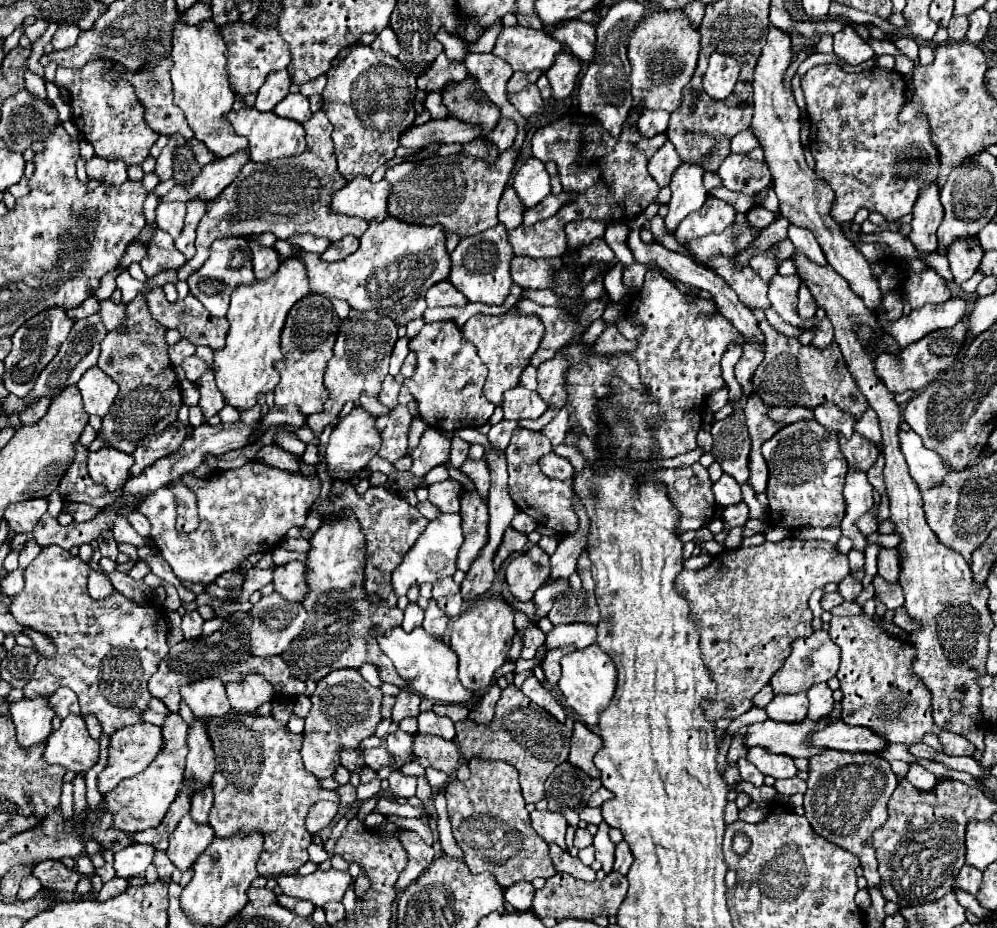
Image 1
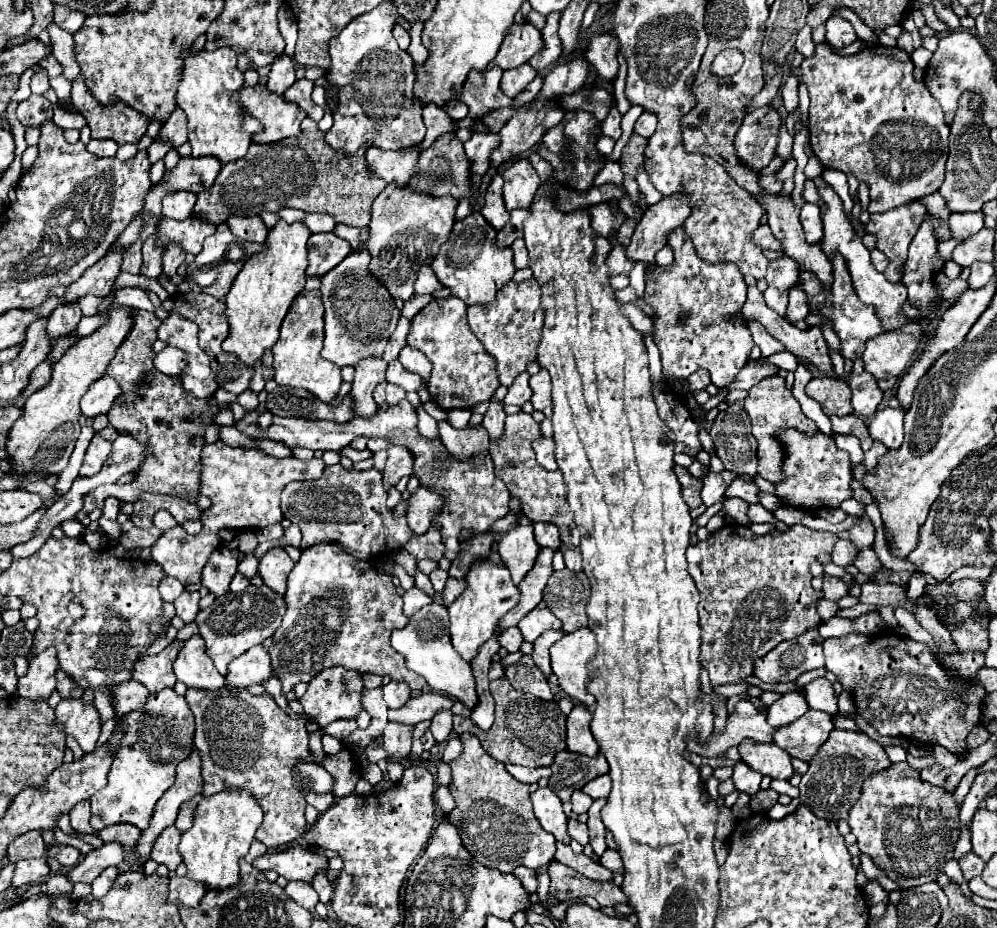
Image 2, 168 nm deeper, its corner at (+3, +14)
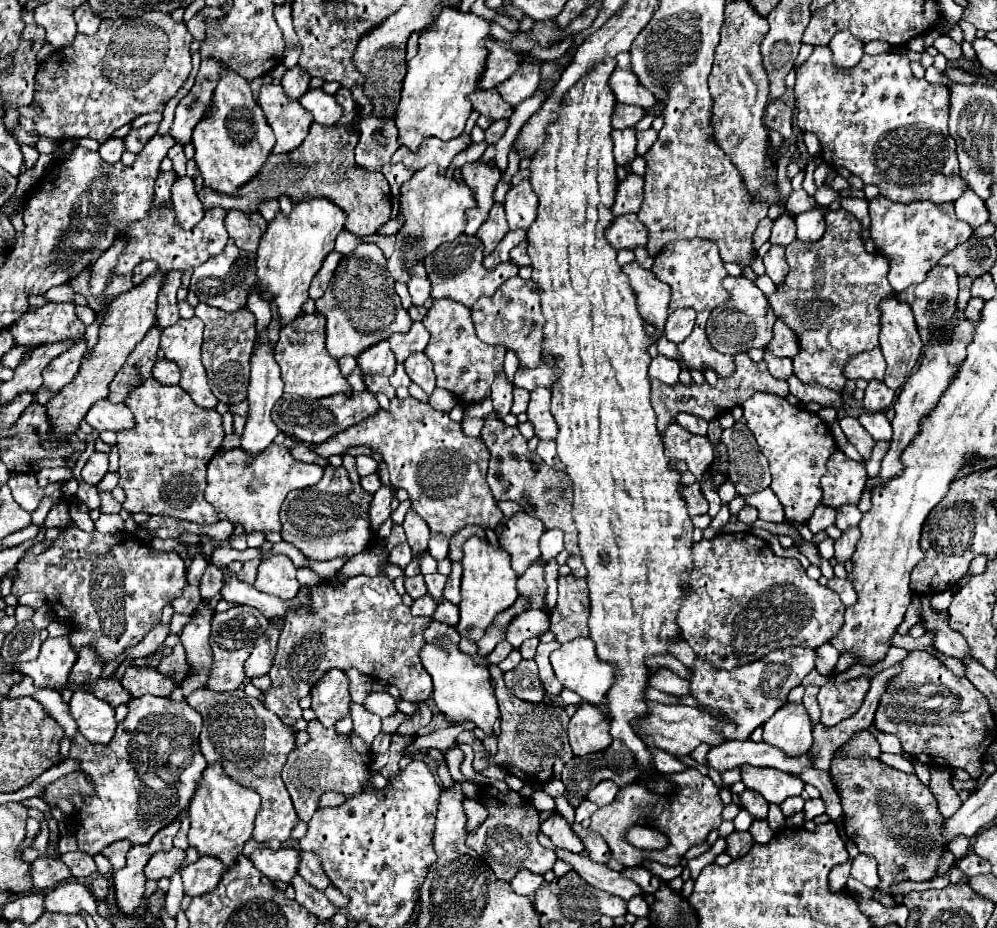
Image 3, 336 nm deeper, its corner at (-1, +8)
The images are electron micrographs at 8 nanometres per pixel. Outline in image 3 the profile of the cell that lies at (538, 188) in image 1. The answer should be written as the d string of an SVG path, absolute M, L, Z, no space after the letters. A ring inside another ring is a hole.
M524 179L520 185L510 187L506 193L506 219L510 229L528 229L530 223L536 219L538 199L530 187L530 181Z

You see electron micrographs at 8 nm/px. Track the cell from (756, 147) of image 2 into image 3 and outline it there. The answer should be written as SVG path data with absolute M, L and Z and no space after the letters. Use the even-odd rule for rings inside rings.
M782 99L770 101L766 107L764 125L778 131L784 139L788 139L792 135L792 109Z

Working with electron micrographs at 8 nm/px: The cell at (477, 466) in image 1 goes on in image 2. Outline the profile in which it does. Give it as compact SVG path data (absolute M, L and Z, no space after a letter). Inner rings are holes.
M442 425L442 437L440 439L446 445L446 449L460 461L466 461L468 457L478 455L478 453L486 453L488 443L490 443L486 429L482 429L482 425L466 427L460 431L456 431L450 425Z

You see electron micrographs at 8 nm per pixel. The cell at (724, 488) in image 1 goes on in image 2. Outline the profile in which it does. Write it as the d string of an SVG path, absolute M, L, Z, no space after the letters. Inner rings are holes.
M736 477L732 481L732 485L726 489L726 497L740 497L752 505L752 503L760 503L760 489L754 481L746 481L746 479Z

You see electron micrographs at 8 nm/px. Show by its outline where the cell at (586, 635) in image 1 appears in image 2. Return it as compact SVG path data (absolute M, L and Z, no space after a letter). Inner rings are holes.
M532 609L520 623L518 629L524 637L524 641L534 641L538 635L542 635L548 629L558 629L560 621L556 619L556 615L550 609Z

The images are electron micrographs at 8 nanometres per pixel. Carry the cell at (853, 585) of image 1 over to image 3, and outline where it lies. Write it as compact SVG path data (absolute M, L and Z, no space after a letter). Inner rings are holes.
M850 527L848 531L842 533L840 539L836 539L834 547L836 547L836 561L838 563L846 563L850 561L850 555L854 553L854 547L858 543L858 527Z

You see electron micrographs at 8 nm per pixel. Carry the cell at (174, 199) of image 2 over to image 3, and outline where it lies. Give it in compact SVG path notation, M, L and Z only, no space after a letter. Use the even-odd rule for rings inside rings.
M178 177L172 185L172 211L182 229L192 229L204 215L204 207L196 195L190 177Z

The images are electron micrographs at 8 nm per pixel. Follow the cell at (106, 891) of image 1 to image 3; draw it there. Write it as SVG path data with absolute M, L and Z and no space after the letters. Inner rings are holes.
M96 877L96 879L92 881L90 889L92 889L94 897L96 897L98 901L102 901L102 899L106 899L106 897L108 897L108 891L110 891L110 881L108 881L106 877Z

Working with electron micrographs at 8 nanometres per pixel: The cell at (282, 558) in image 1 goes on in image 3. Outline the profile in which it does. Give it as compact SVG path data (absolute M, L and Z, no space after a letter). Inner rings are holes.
M328 465L324 469L324 477L320 483L306 487L306 489L296 489L290 491L282 503L280 509L280 521L282 521L282 539L296 545L306 557L318 559L318 561L332 561L338 557L352 559L354 555L370 549L370 543L376 539L372 527L370 527L370 503L374 495L368 491L362 491L360 483L352 483L348 477L348 471L344 467L332 467Z

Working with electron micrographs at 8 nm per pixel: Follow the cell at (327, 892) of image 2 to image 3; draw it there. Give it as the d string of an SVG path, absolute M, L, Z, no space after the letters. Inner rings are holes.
M302 851L302 861L300 861L300 877L306 879L306 883L310 883L312 887L318 889L326 889L330 885L330 879L326 877L326 873L322 871L322 863L320 859L312 853L312 851Z

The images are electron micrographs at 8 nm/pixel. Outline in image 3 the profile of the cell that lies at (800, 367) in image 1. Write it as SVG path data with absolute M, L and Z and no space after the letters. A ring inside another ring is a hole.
M728 277L724 279L724 287L730 291L730 301L716 307L710 313L710 319L706 323L706 333L708 339L714 347L718 347L720 353L726 355L736 355L736 353L746 353L752 347L766 347L772 339L772 323L776 321L776 315L768 307L766 295L746 277Z

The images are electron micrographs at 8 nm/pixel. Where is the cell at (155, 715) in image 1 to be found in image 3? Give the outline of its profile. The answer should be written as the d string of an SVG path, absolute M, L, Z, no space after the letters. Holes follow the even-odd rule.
M98 679L98 683L94 687L90 687L90 691L94 695L98 695L98 699L104 699L106 703L110 703L110 707L118 707L122 703L130 703L132 695L130 691L126 691L122 687L122 683L116 683L112 679Z

